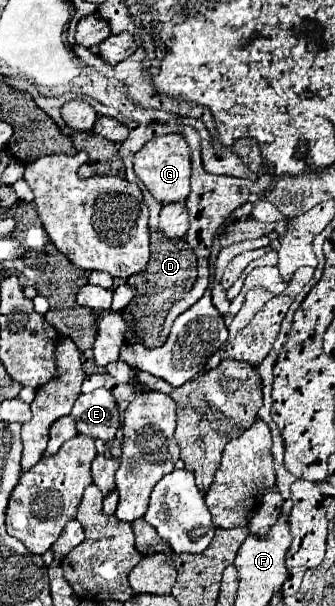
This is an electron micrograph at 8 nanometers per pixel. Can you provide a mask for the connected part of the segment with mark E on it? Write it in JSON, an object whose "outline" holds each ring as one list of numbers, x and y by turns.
{"outline":[[106,388,82,394,72,408,72,416,76,418,80,434,100,438,104,442,114,440,114,434,120,428,120,410,116,398]]}

